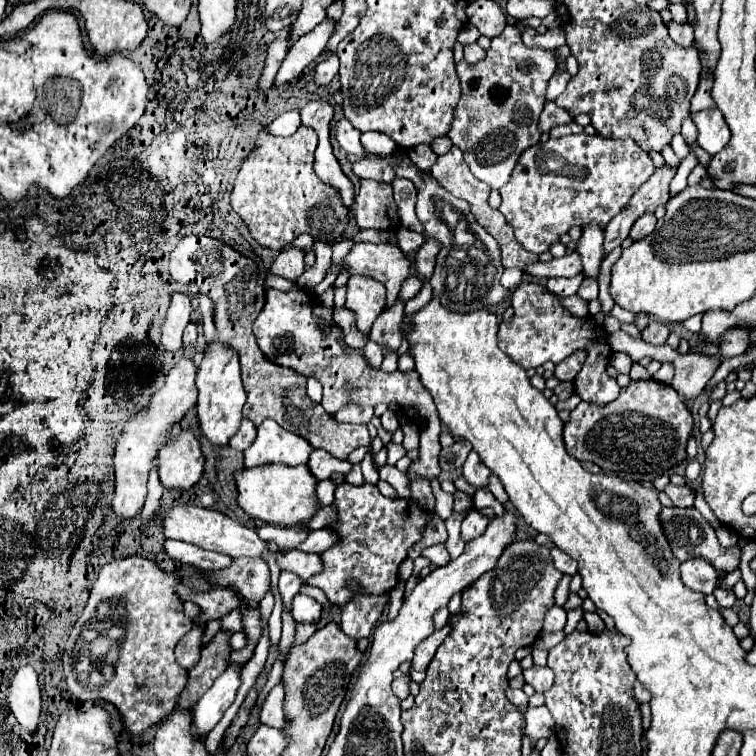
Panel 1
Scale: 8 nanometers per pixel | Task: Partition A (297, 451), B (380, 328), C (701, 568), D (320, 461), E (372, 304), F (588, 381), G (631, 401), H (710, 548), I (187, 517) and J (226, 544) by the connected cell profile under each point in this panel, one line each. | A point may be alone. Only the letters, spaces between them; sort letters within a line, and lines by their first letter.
A
B
C
D
E
F
G
H
I J

